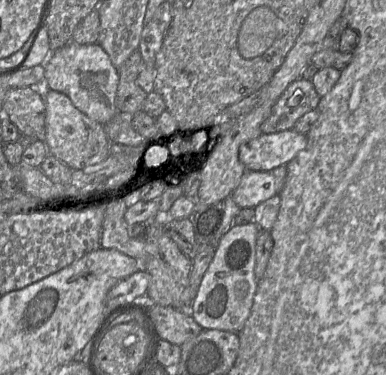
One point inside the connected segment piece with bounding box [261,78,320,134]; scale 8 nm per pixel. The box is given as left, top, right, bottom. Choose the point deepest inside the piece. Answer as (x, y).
(300, 97)

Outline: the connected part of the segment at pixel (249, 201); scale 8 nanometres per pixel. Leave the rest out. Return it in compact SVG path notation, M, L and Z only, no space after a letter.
M247 170L231 197L239 207L254 209L275 195L278 195L277 182L272 172Z

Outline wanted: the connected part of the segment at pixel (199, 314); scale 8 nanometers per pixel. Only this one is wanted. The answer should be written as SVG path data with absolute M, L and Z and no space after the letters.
M255 223L233 225L218 241L216 252L198 291L190 305L189 314L203 329L238 333L247 321L257 291L255 274L256 240L260 231Z

